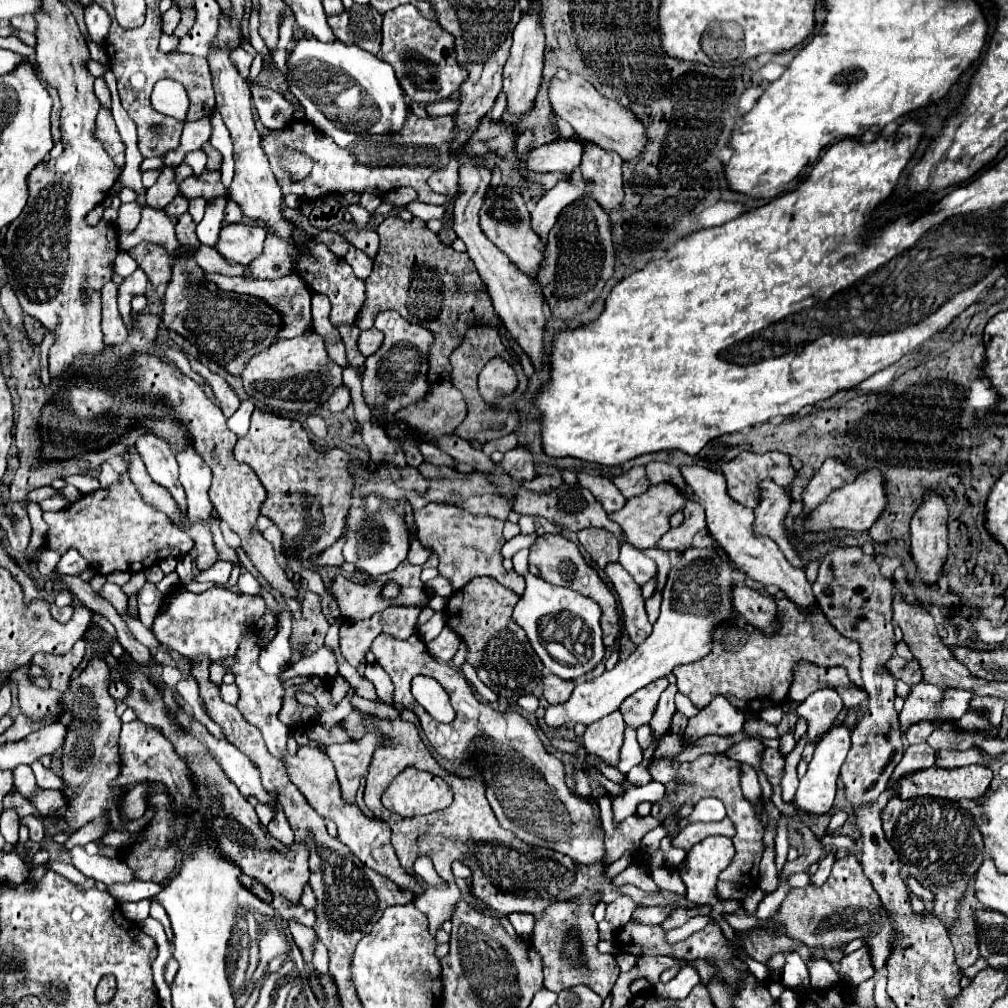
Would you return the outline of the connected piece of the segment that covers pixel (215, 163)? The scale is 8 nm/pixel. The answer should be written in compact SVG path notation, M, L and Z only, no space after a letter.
M206 143L206 145L202 147L202 151L208 155L206 171L220 171L220 167L222 167L222 155L220 155L210 143Z

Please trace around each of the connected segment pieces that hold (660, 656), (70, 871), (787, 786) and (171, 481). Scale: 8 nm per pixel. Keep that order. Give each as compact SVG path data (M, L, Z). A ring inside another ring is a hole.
M692 547L686 555L680 555L678 565L672 567L668 575L668 583L662 591L662 611L654 623L650 637L636 647L636 651L618 661L614 669L604 671L598 677L588 677L586 681L574 687L574 693L568 703L564 705L550 705L546 709L546 725L548 727L562 727L566 723L582 723L590 725L604 715L616 711L624 699L628 699L638 689L646 687L654 679L666 677L670 683L676 683L672 669L676 665L692 663L702 659L710 651L710 631L734 613L732 599L732 571L728 563L720 563L720 567L710 567L710 563L702 563L698 559L698 549Z
M50 860L45 863L48 870L53 870L64 877L68 877L74 884L80 884L84 888L92 888L95 886L96 881L94 879L86 878L80 873L71 863L65 863L58 860Z
M802 737L798 741L798 745L792 749L792 753L786 757L786 769L784 769L784 775L782 775L782 801L784 803L792 803L792 799L794 799L794 793L796 793L796 787L798 787L796 765L800 761L804 745L806 745L806 737Z
M142 433L138 437L138 453L152 477L154 483L168 489L172 499L176 501L176 507L180 511L180 517L170 517L170 523L182 531L190 527L186 521L186 495L178 481L178 463L174 457L174 451L164 439L158 439L152 433Z

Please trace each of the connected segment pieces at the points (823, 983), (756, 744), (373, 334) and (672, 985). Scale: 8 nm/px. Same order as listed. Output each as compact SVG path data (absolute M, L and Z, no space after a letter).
M812 957L808 961L808 973L810 973L810 983L816 991L824 991L824 989L830 989L832 985L838 983L838 973L836 969L824 961L824 959L818 959L818 957Z
M750 739L750 741L734 743L726 751L726 757L734 759L734 761L740 761L740 763L748 763L750 767L754 767L758 771L758 755L762 755L762 751L764 751L762 741L760 739Z
M374 327L368 331L362 331L358 337L358 349L364 357L370 357L380 345L382 345L382 331L378 331Z
M682 967L680 973L672 981L658 983L654 989L662 995L668 995L670 999L684 999L698 981L700 981L700 977L694 967Z

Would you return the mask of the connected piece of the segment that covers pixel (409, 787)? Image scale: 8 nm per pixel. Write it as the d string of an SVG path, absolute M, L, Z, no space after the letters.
M416 767L404 769L390 785L390 803L384 807L402 817L430 815L452 803L452 789L446 781Z

